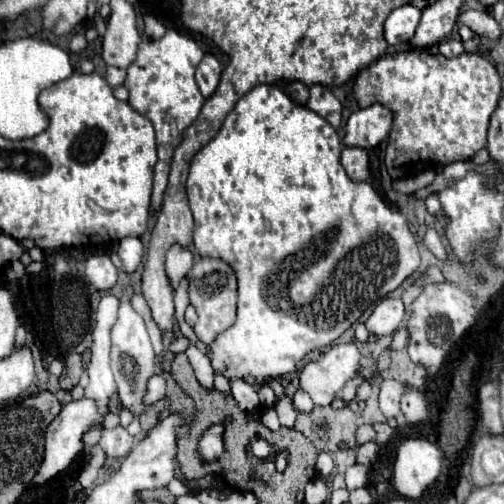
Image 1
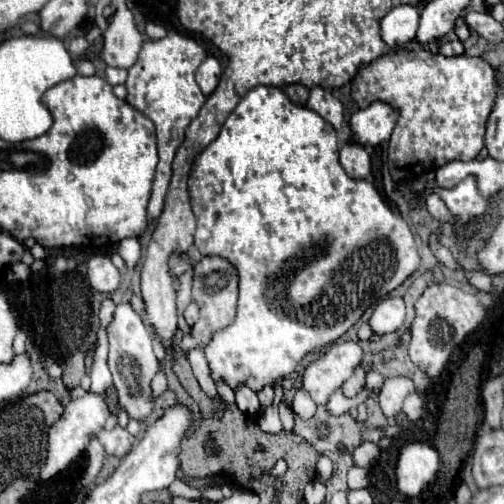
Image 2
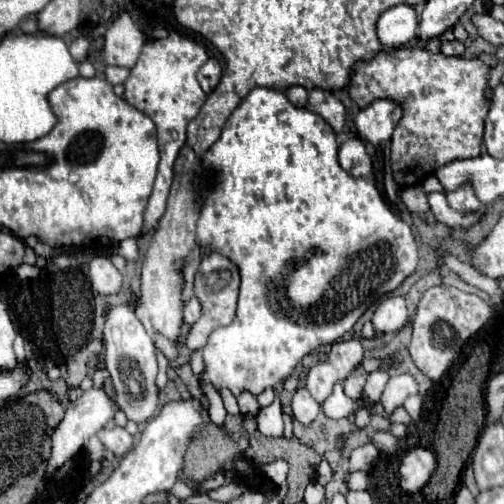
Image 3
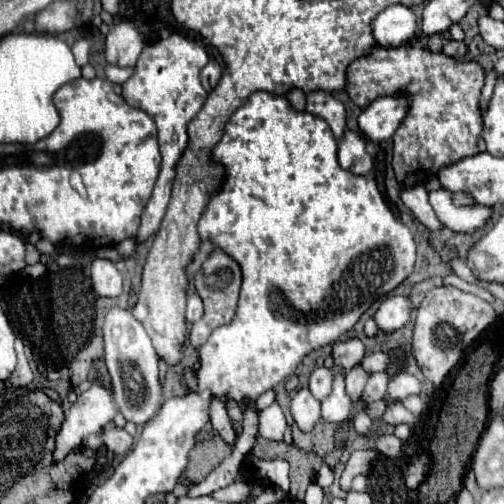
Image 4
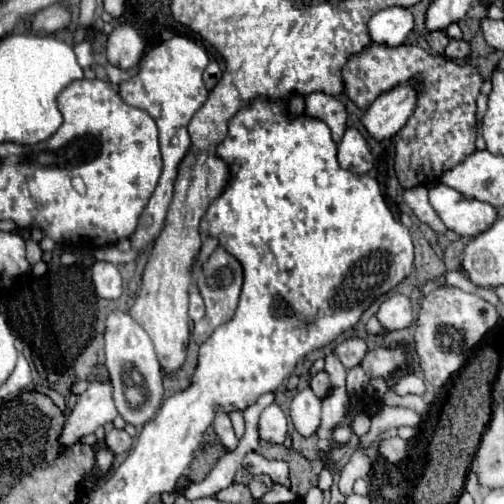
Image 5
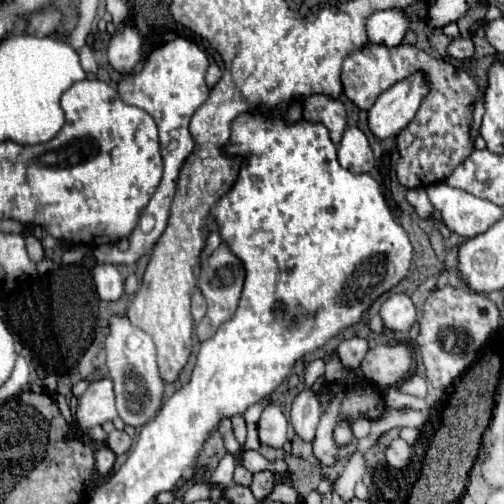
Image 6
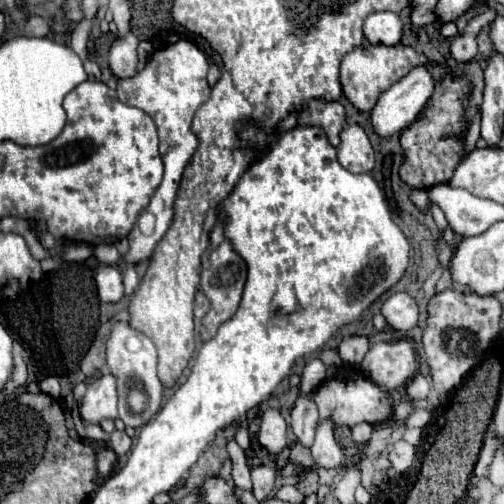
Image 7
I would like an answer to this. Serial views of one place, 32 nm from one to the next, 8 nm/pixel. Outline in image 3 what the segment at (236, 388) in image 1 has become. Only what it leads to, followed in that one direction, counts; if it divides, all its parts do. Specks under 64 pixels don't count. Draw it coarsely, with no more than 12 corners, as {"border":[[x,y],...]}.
{"border":[[250,392],[240,394],[242,414],[258,414],[258,402]]}

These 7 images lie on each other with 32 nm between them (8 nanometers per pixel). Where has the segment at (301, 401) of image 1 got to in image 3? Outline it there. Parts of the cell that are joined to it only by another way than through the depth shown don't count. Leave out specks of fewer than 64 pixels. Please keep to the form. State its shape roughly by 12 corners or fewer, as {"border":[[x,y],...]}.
{"border":[[306,388],[292,398],[294,420],[310,426],[320,404]]}

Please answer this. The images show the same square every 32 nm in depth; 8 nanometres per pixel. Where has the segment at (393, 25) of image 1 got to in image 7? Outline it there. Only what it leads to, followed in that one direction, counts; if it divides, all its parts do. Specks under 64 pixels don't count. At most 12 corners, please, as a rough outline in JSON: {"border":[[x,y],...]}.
{"border":[[374,12],[362,32],[370,44],[394,46],[402,22],[394,12]]}

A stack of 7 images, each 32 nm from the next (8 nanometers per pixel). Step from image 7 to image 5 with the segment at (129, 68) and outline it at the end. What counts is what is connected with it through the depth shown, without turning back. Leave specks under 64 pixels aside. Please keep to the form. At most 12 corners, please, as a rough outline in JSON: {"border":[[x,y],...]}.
{"border":[[118,24],[106,56],[116,68],[136,66],[144,52],[140,34]]}

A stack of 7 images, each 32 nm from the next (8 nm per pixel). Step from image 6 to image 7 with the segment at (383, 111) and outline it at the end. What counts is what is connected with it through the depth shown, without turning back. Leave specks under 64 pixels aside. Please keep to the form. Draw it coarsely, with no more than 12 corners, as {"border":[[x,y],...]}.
{"border":[[412,68],[372,110],[376,134],[410,126],[434,94],[432,70]]}

